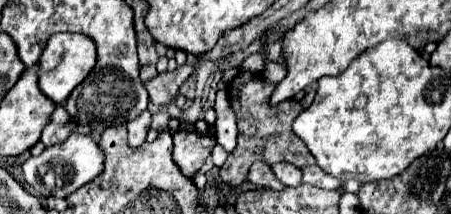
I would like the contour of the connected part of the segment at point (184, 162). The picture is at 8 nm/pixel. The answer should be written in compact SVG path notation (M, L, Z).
M211 127L211 135L199 135L197 131L187 129L179 129L173 133L173 161L179 165L185 177L193 177L201 169L205 159L211 155L211 149L215 145L213 133L215 127Z

